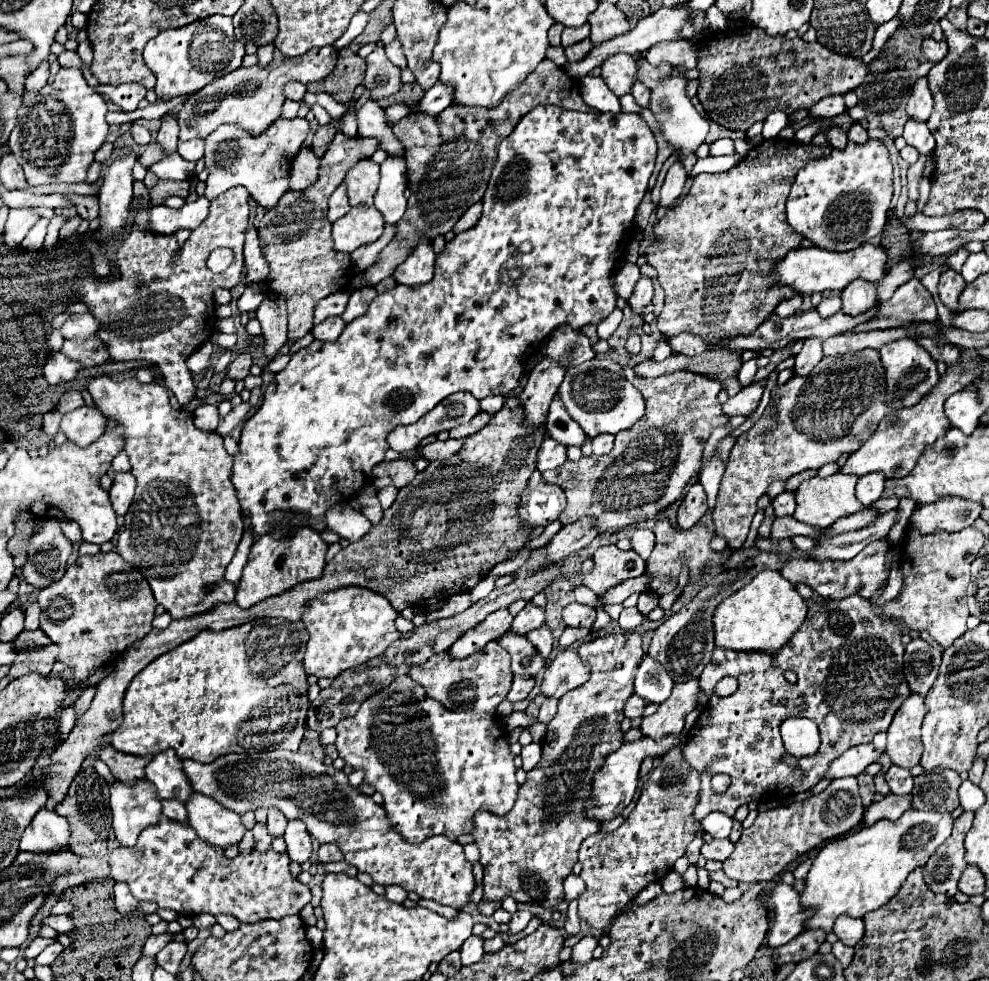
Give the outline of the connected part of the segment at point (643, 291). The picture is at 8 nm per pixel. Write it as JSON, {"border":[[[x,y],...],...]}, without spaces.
{"border":[[[643,276],[643,278],[637,282],[637,288],[635,288],[633,296],[631,296],[627,302],[629,302],[633,314],[643,314],[643,308],[651,302],[651,298],[653,298],[653,282]]]}

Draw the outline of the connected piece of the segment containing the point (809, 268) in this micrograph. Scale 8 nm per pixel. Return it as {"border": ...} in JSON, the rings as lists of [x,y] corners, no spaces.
{"border":[[[863,244],[853,252],[829,252],[823,248],[799,248],[789,252],[777,266],[779,284],[793,286],[799,294],[803,292],[823,292],[823,290],[843,290],[849,282],[863,278],[869,282],[879,282],[887,274],[887,252],[881,244]]]}

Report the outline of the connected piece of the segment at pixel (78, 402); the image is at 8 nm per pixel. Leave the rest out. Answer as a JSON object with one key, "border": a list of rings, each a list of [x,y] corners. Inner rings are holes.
{"border":[[[69,391],[66,392],[60,399],[57,405],[57,410],[62,414],[71,412],[84,404],[84,400],[79,391]]]}

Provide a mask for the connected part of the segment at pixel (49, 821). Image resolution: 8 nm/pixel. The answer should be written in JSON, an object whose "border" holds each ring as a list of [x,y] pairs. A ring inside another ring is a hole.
{"border":[[[45,808],[39,810],[21,838],[21,850],[25,852],[55,852],[69,846],[71,828],[69,822]]]}

